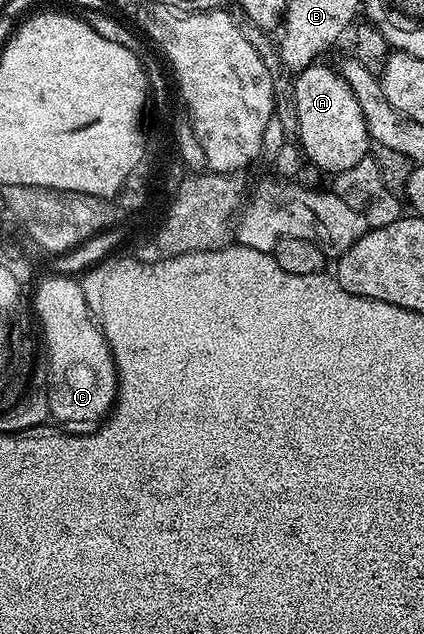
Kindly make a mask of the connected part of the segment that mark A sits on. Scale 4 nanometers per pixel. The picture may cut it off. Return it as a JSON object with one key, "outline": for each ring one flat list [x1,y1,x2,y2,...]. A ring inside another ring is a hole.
{"outline":[[320,66,307,67,295,76,296,127,300,130,298,143,306,159,316,163,321,172,339,173,357,165,369,154,370,140,358,97,354,97,343,74]]}

